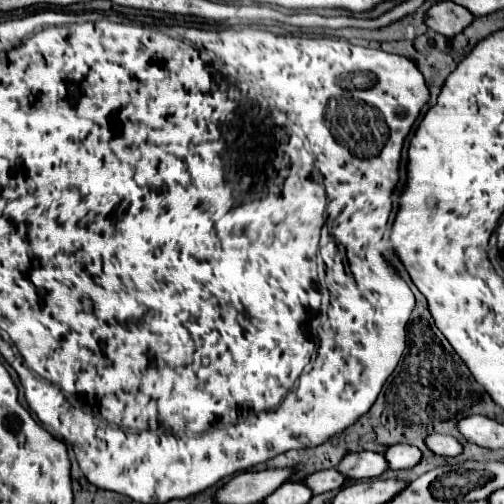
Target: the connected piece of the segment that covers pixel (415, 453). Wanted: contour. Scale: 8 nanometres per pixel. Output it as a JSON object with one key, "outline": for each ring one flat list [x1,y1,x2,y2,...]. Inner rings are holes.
{"outline":[[390,445,384,451,384,457,386,457,388,469,396,471,396,469,414,467,422,459,422,453,418,447,412,447,412,445]]}

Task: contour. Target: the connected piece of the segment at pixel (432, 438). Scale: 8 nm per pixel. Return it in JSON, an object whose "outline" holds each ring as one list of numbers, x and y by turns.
{"outline":[[432,433,424,439,426,447,436,453,436,455,444,455,444,457,452,457,462,453,462,445,458,439,454,439,452,435,440,435,440,433]]}

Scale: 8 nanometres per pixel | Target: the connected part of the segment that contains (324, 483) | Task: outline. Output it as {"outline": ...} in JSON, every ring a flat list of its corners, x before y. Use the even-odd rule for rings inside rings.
{"outline":[[324,469,324,471,316,471,312,475,306,475,302,481,314,495,332,491,332,489,340,489,346,483,346,477,340,475,336,469]]}

